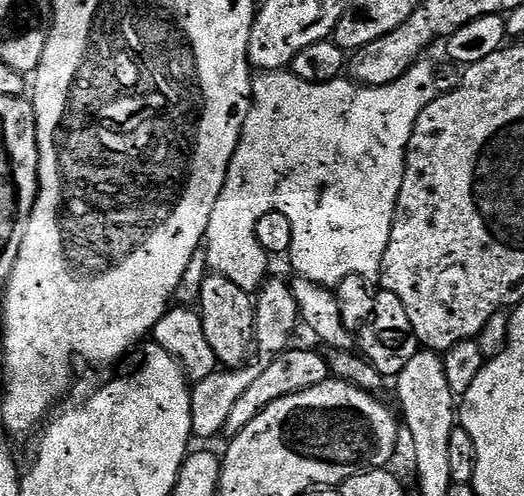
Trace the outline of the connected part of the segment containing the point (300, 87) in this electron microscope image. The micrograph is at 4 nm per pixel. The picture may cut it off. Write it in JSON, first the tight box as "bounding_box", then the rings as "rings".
{"bounding_box":[204,58,440,293],"rings":[[[419,58],[403,76],[396,78],[396,82],[385,84],[379,88],[370,88],[367,84],[360,84],[349,78],[339,78],[332,82],[317,84],[316,82],[304,82],[300,78],[296,78],[296,74],[289,70],[259,71],[252,80],[252,99],[248,118],[244,118],[244,126],[240,134],[240,142],[236,146],[236,154],[232,154],[232,162],[226,171],[224,190],[220,190],[218,204],[212,210],[210,231],[204,241],[205,247],[207,249],[210,247],[210,253],[206,256],[206,264],[210,268],[207,269],[215,276],[228,278],[228,282],[236,282],[236,286],[240,286],[245,292],[257,293],[260,287],[260,279],[258,280],[260,249],[256,242],[256,222],[265,212],[279,212],[288,218],[288,222],[292,222],[292,246],[288,253],[288,261],[290,260],[291,266],[299,272],[297,275],[301,279],[311,280],[313,284],[327,290],[334,290],[350,276],[381,277],[384,250],[388,250],[388,238],[392,234],[400,186],[404,182],[408,142],[414,133],[416,118],[420,118],[420,114],[424,114],[426,107],[434,101],[435,96],[440,92],[438,76],[434,73],[434,64],[426,59]]]}

